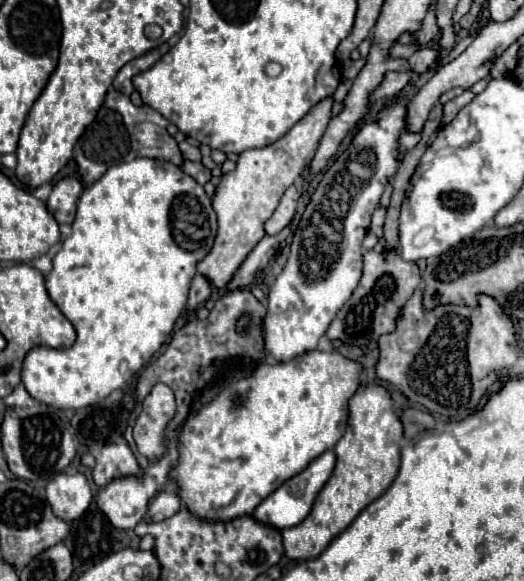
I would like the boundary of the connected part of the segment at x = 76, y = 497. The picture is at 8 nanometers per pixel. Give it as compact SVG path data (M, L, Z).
M58 473L46 485L46 499L60 519L74 521L88 509L92 501L92 489L82 473Z

